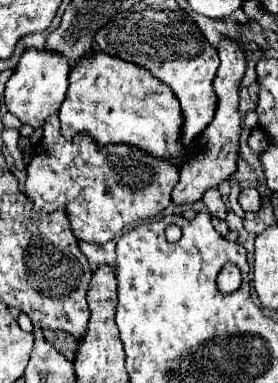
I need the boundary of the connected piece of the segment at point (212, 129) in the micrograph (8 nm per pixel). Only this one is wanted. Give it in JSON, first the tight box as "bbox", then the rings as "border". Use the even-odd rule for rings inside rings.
{"bbox":[172,36,246,206],"border":[[[224,36],[218,44],[218,54],[220,54],[220,68],[218,76],[214,80],[214,90],[218,96],[218,108],[214,120],[208,124],[208,128],[200,136],[202,152],[190,156],[182,166],[180,166],[180,180],[172,190],[172,202],[182,206],[182,204],[192,204],[202,200],[204,192],[210,188],[216,188],[224,180],[228,180],[236,172],[236,162],[238,162],[238,138],[240,138],[240,112],[238,112],[238,88],[246,72],[246,56],[240,44],[228,36]]]}

